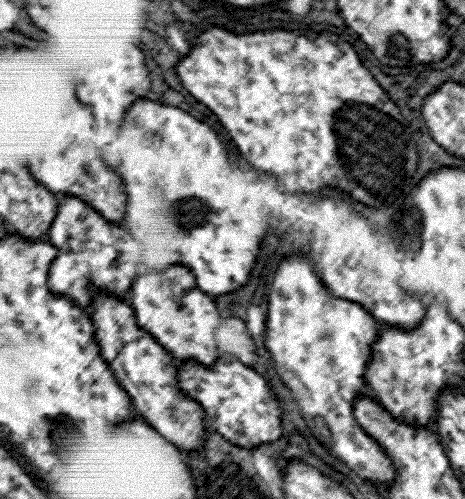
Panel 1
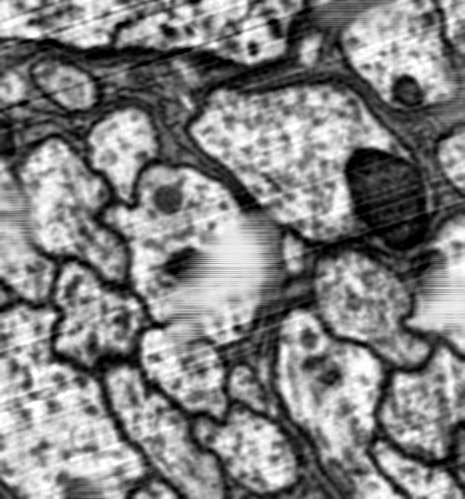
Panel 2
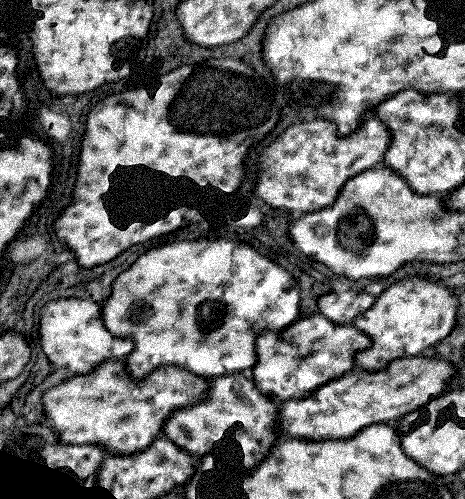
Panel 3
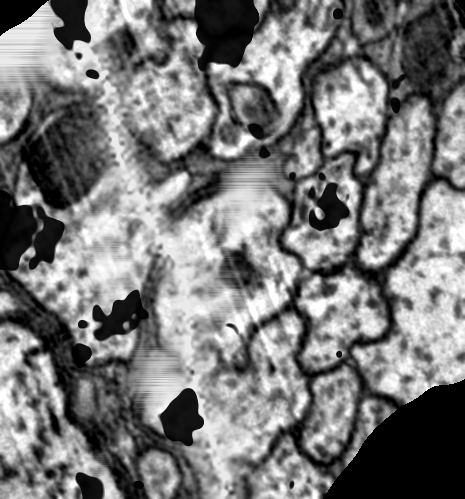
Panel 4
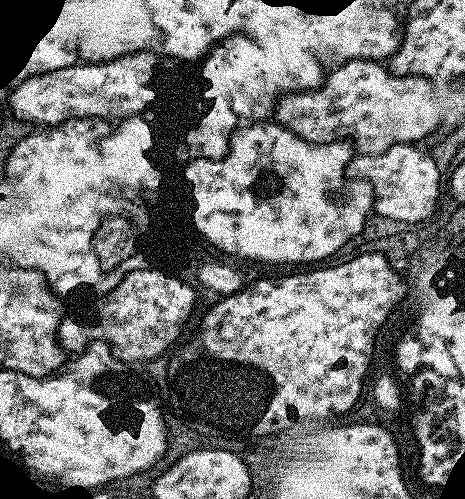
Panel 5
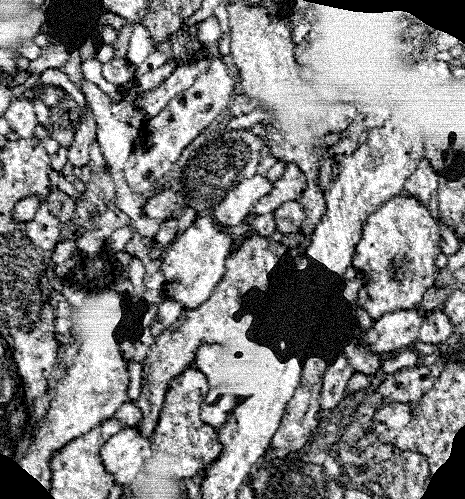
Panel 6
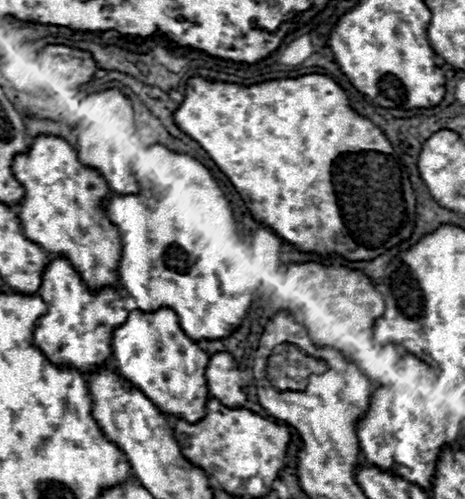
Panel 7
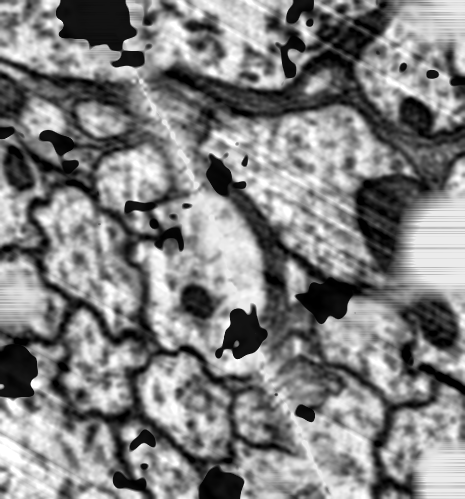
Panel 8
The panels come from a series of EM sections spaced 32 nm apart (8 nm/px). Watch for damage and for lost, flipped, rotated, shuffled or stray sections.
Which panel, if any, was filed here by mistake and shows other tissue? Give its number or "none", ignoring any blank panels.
6

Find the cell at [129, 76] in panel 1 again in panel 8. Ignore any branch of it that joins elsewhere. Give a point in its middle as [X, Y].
[127, 182]

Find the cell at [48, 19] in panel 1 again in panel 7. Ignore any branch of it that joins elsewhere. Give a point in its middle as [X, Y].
[67, 68]

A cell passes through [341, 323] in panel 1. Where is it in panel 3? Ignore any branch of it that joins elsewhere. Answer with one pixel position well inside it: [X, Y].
[409, 226]

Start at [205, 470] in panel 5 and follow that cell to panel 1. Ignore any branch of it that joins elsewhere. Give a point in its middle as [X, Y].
[451, 115]

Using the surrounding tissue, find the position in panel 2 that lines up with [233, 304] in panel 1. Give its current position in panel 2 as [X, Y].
[238, 352]

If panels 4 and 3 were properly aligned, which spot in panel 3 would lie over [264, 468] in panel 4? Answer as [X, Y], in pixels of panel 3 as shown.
[66, 449]

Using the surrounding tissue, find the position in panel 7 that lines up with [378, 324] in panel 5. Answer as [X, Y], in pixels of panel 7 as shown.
[237, 85]

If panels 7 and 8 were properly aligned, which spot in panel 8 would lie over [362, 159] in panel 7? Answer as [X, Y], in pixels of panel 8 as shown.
[385, 183]

